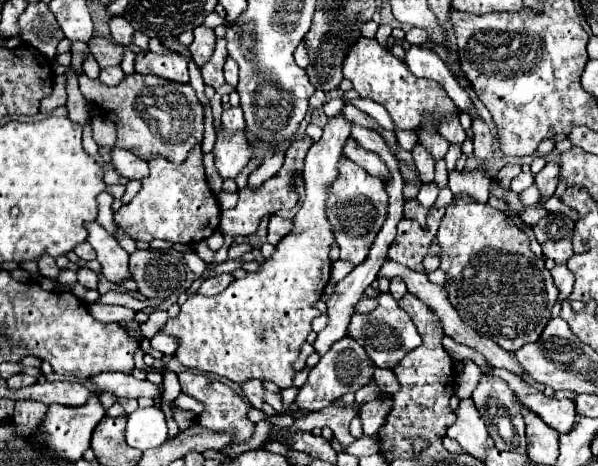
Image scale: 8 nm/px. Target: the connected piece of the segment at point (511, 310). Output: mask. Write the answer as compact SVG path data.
M466 194L454 198L456 204L446 206L446 214L438 228L438 244L442 246L442 264L440 270L446 274L446 292L460 314L460 318L480 336L492 336L498 346L508 352L516 352L524 344L536 342L550 320L550 310L556 304L558 290L550 272L544 266L544 260L538 258L530 250L528 236L520 232L520 228L512 222L512 218L504 216L500 210L494 210L488 204L466 202Z

